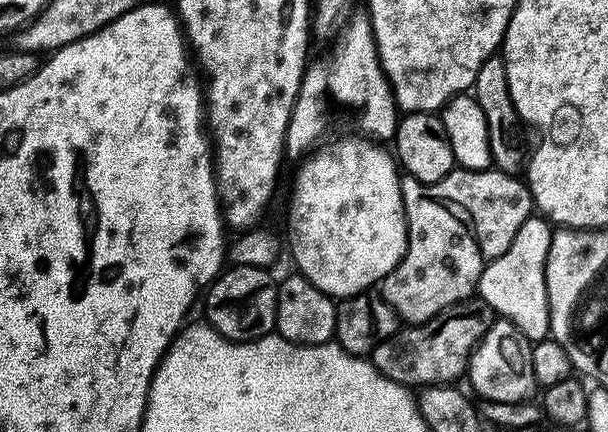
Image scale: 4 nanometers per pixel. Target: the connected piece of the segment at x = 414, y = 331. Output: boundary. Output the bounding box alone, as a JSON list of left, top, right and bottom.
[372,299,495,386]

